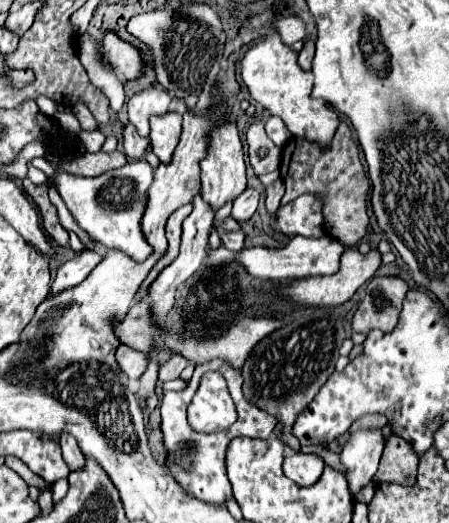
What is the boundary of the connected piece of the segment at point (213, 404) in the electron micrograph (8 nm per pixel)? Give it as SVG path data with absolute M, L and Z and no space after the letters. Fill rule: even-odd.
M218 371L202 375L194 401L188 407L188 421L194 431L202 433L226 429L236 421L236 407Z

